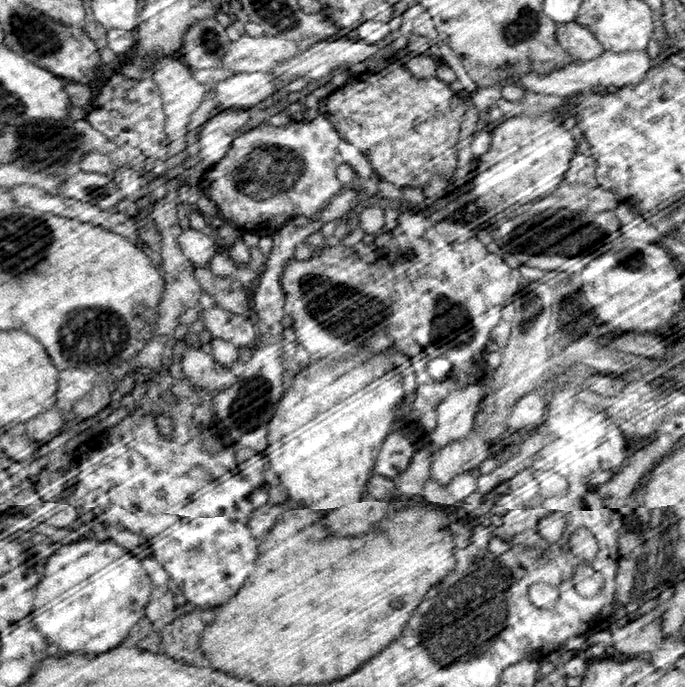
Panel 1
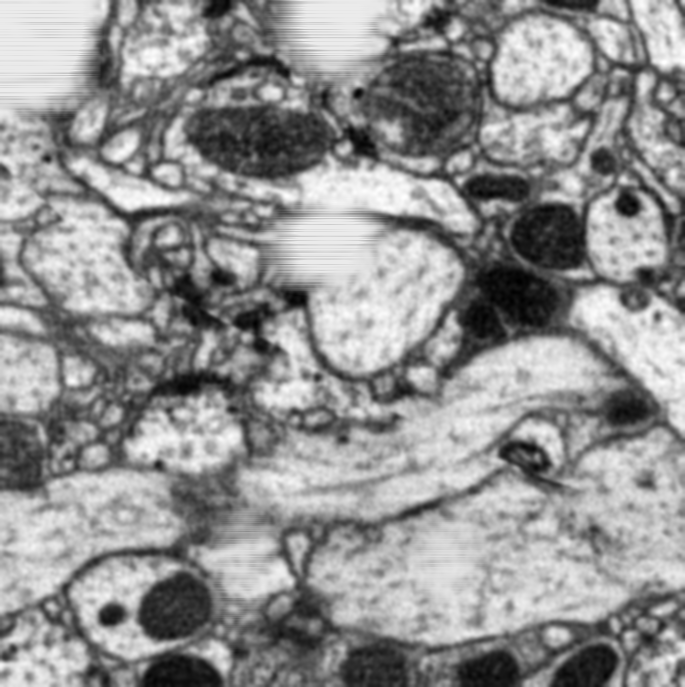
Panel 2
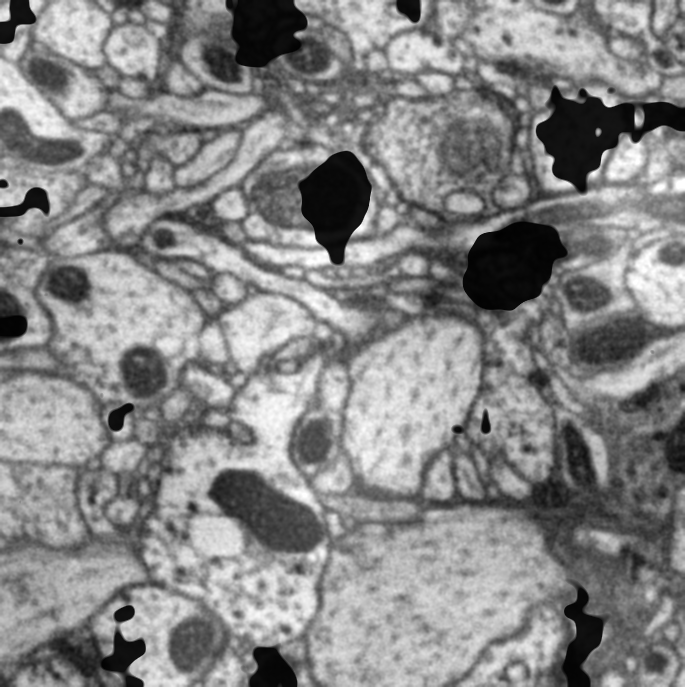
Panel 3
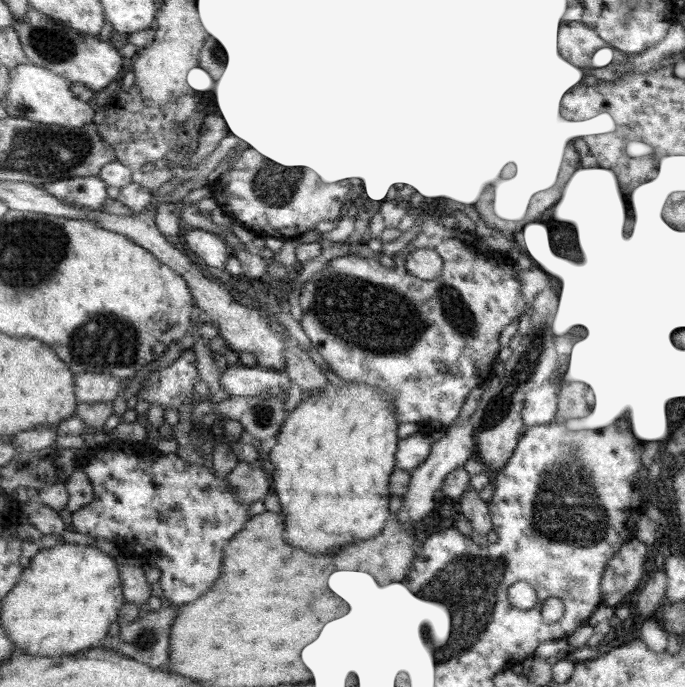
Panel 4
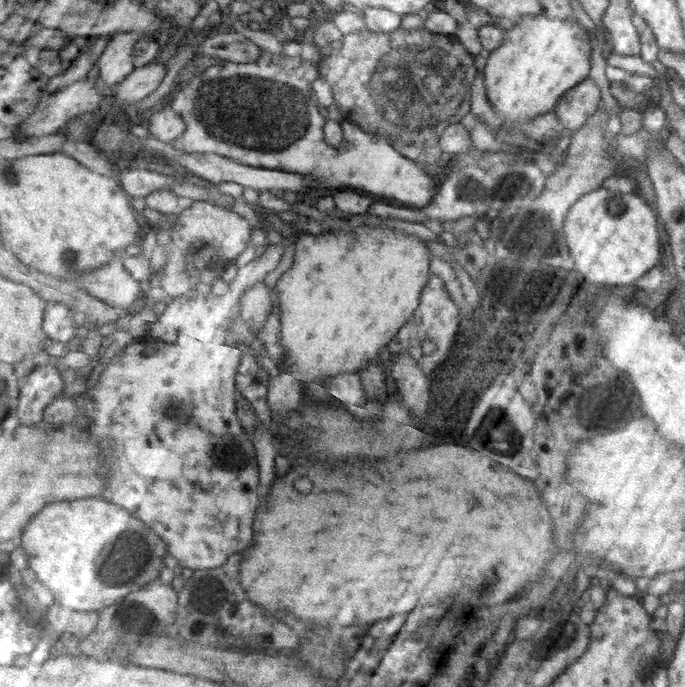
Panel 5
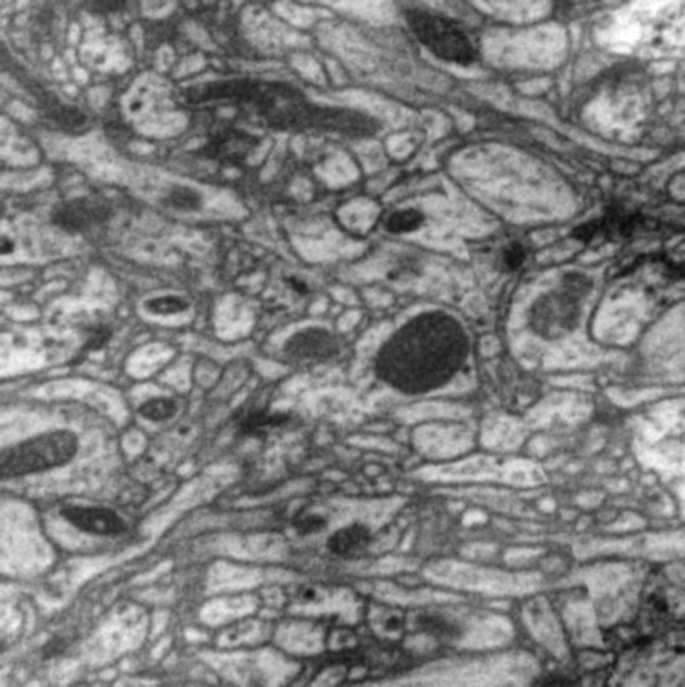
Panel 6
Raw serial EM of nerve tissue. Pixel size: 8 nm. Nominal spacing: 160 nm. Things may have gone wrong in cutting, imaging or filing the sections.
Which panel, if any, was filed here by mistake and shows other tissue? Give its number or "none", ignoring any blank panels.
6

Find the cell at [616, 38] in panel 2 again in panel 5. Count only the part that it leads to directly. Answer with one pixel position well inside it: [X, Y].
[620, 29]

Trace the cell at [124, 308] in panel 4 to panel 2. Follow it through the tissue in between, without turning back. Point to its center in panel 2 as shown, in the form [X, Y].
[95, 264]

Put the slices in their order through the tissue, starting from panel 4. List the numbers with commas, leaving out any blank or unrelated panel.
4, 1, 3, 5, 2

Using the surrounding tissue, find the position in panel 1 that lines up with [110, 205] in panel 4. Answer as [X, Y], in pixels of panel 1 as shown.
[96, 205]

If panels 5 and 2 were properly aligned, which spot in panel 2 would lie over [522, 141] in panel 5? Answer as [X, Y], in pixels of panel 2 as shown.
[527, 154]

